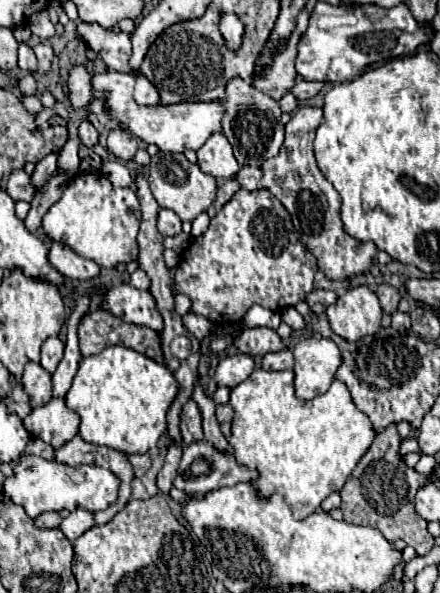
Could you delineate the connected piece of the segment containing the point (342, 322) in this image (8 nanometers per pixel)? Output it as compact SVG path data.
M362 285L348 289L336 305L326 309L326 315L330 329L348 343L354 343L380 329L382 309L376 293Z

